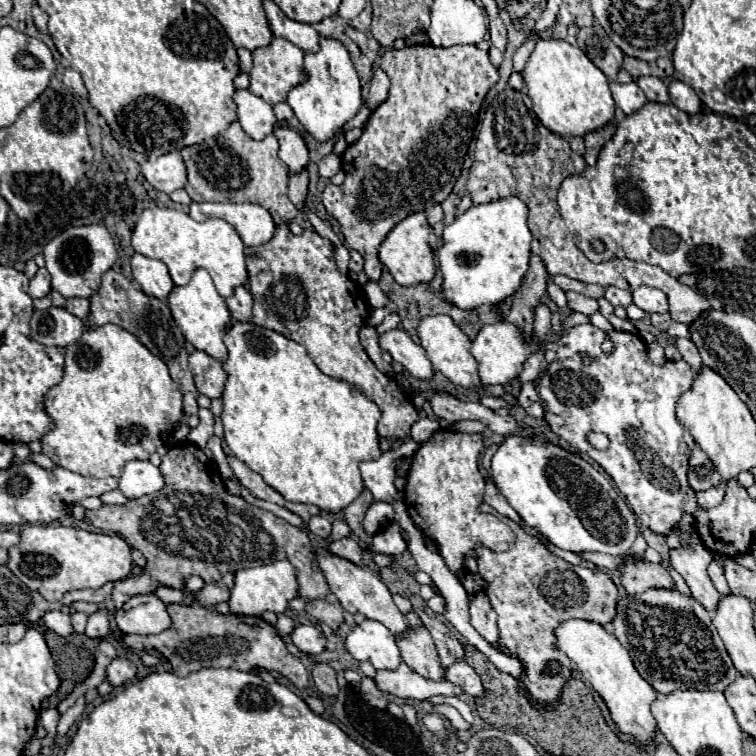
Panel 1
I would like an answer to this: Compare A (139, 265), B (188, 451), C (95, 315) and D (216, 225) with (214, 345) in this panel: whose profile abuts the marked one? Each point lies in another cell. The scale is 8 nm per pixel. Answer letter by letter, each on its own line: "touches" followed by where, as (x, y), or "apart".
A: touches (169, 292)
B: apart
C: touches (175, 320)
D: touches (211, 279)

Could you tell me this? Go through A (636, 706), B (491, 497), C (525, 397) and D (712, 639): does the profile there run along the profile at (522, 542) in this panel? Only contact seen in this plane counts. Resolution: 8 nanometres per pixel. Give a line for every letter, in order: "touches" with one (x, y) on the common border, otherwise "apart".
A: touches (570, 619)
B: touches (501, 513)
C: apart
D: touches (615, 612)

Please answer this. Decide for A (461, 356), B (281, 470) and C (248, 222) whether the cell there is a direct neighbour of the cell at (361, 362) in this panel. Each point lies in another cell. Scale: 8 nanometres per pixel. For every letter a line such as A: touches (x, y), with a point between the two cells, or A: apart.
A: apart
B: touches (326, 373)
C: touches (265, 242)

